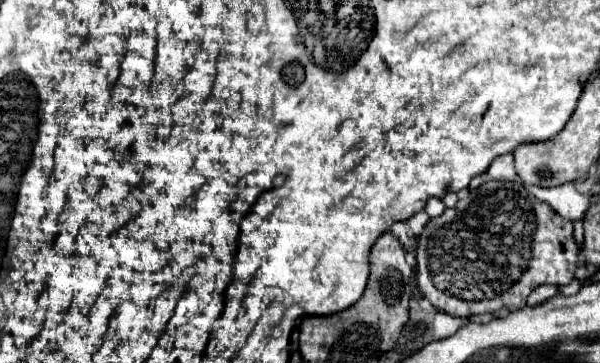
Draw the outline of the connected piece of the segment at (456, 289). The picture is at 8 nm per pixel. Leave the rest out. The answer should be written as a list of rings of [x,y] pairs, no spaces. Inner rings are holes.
[[[501,180],[485,182],[471,190],[471,198],[457,202],[457,220],[439,224],[429,220],[417,242],[417,284],[419,292],[441,312],[469,318],[473,314],[497,312],[501,308],[523,308],[533,288],[541,284],[565,286],[573,280],[579,264],[579,244],[573,236],[573,224],[561,218],[551,206],[537,200],[521,184]]]

